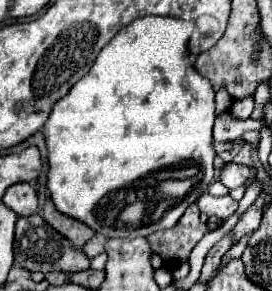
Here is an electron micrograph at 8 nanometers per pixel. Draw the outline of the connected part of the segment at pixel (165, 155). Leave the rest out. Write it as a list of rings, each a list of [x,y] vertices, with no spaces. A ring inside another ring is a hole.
[[[143,16],[121,28],[109,44],[99,52],[91,70],[61,98],[55,102],[47,122],[43,124],[47,144],[47,180],[45,188],[55,208],[75,218],[105,238],[137,238],[147,236],[155,230],[173,228],[183,216],[185,208],[193,204],[203,192],[207,192],[213,180],[213,122],[215,122],[215,92],[193,64],[189,62],[189,24],[163,16]],[[163,168],[191,168],[197,174],[193,188],[181,200],[163,214],[161,220],[147,226],[127,226],[121,220],[121,212],[129,206],[127,186],[135,180],[145,178],[149,172]]]

